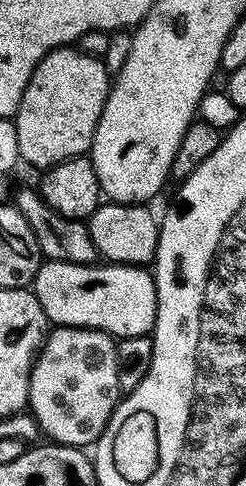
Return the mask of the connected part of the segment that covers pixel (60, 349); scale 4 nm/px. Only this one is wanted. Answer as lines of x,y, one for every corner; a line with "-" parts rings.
60,325
48,332
31,366
27,403
40,432
54,444
91,447
105,431
121,400
116,344
116,338
96,329

